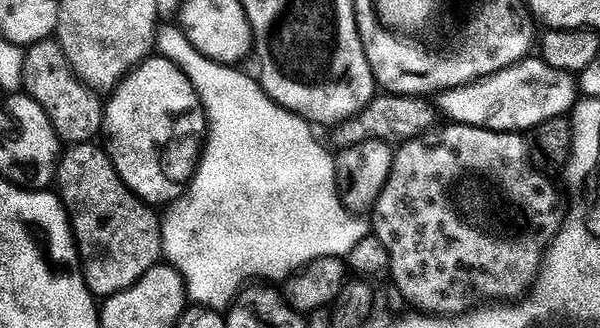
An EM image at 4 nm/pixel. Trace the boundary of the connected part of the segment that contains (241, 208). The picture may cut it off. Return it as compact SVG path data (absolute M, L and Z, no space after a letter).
M177 24L166 25L157 30L156 33L156 49L161 56L166 60L173 63L186 76L186 78L192 83L192 87L197 91L198 98L202 100L202 107L206 111L206 123L208 126L208 136L204 141L204 148L202 156L198 163L198 172L195 173L193 181L190 182L185 193L173 202L165 210L164 216L161 218L162 223L162 252L165 260L175 269L179 276L182 277L182 284L186 287L187 298L194 305L205 305L207 309L217 309L219 311L229 310L233 300L238 296L240 290L253 277L271 277L272 280L281 282L283 279L290 276L292 273L298 272L302 266L309 263L309 261L315 261L321 257L337 257L339 259L349 258L352 247L356 247L356 243L360 243L360 239L371 236L372 225L365 216L351 213L346 208L343 198L340 196L340 170L336 164L335 154L329 153L320 142L314 138L311 122L307 121L305 117L298 116L297 113L289 113L286 117L286 151L284 151L284 159L286 159L286 171L258 171L258 169L266 169L266 165L262 165L262 155L256 157L256 167L248 165L248 159L252 159L254 163L254 151L252 151L252 157L250 157L250 149L248 149L248 123L254 123L254 105L264 105L266 101L262 99L265 92L262 90L261 84L253 76L250 77L246 73L241 73L241 68L233 65L221 65L216 63L212 59L208 59L192 45L185 33Z

